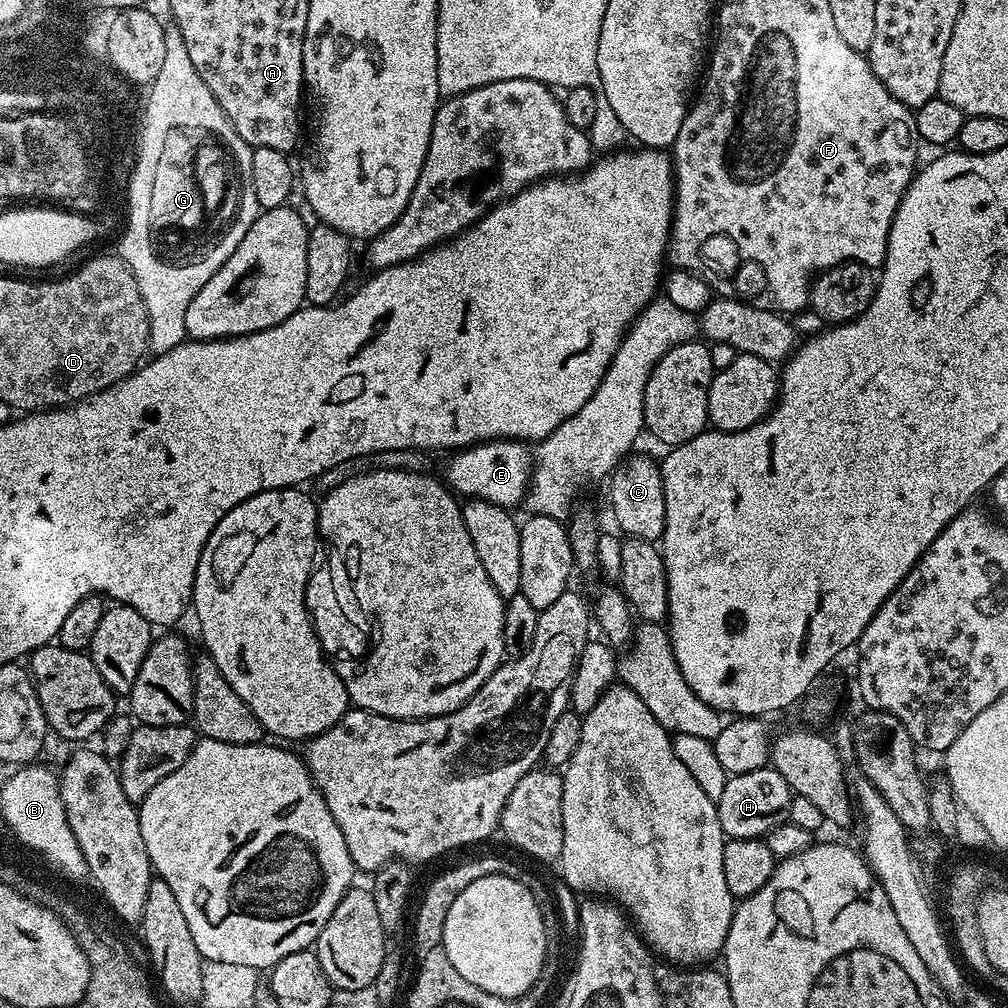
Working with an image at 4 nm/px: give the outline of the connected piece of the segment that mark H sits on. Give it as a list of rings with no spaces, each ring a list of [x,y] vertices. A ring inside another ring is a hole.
[[[771,766],[750,770],[750,774],[729,776],[722,796],[716,802],[718,818],[725,837],[733,840],[759,840],[767,837],[773,828],[788,820],[788,807],[793,795],[792,787],[788,785],[786,778],[782,778],[782,774],[778,774]]]

